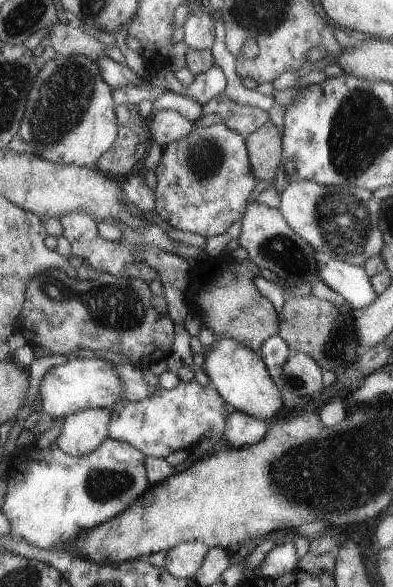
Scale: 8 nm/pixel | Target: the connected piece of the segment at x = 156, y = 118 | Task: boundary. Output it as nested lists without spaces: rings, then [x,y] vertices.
[[[173,109],[155,111],[150,115],[148,121],[152,142],[159,144],[162,148],[185,138],[192,125]]]

